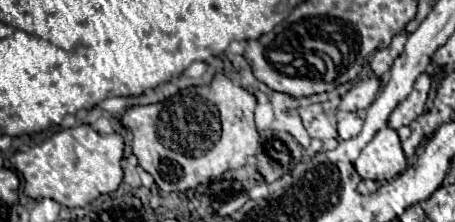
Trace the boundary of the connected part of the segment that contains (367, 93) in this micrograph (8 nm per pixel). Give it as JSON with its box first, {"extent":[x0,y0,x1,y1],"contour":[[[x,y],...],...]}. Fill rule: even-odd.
{"extent":[340,78,380,110],"contour":[[[366,78],[362,82],[360,88],[352,88],[340,102],[340,110],[358,110],[358,108],[368,108],[374,98],[376,92],[380,88],[380,80],[378,78]]]}

